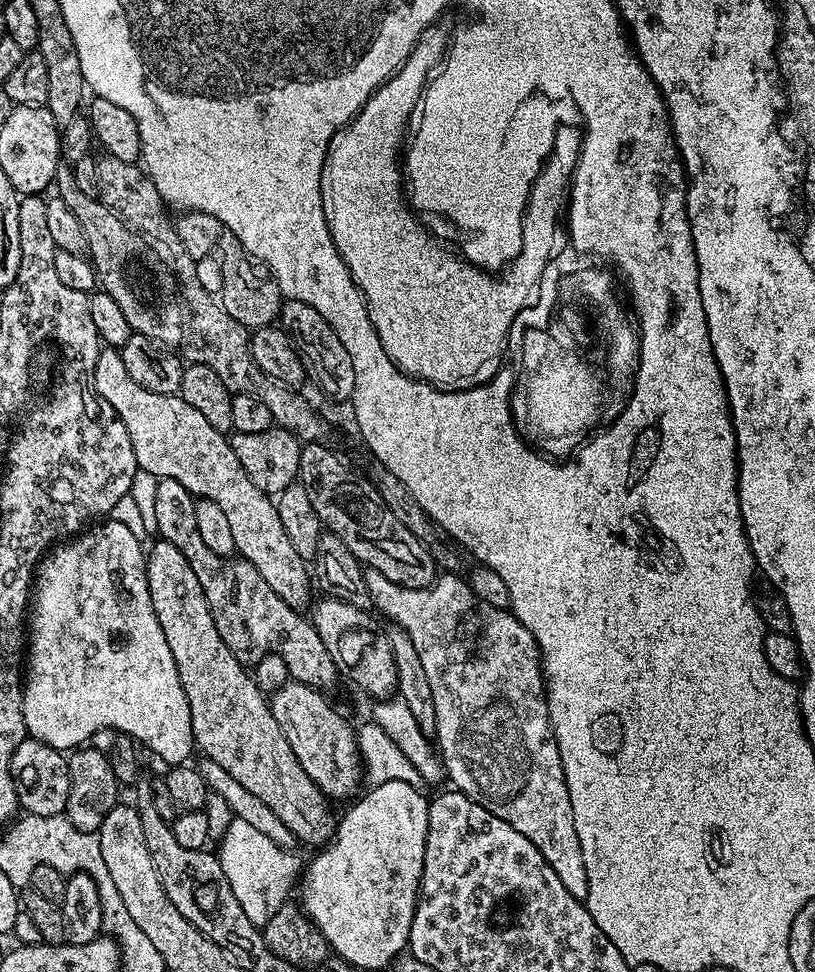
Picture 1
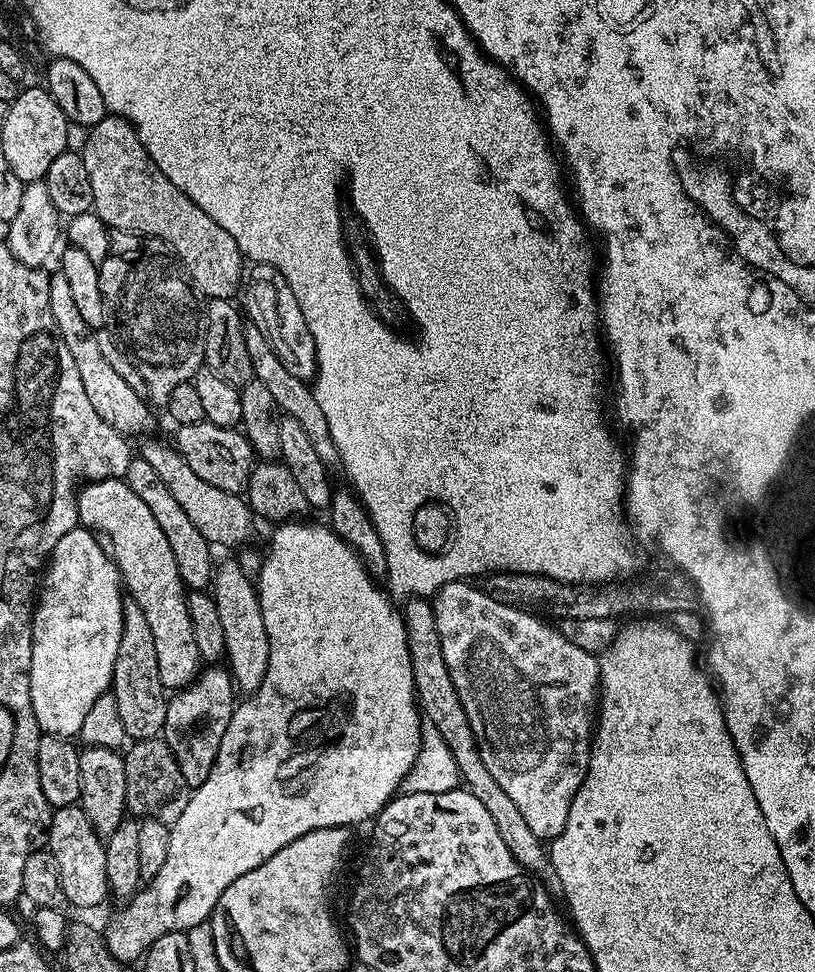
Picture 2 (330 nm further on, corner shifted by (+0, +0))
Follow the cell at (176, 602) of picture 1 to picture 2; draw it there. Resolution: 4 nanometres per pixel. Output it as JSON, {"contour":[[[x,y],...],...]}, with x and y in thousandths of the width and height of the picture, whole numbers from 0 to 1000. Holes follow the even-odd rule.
{"contour":[[[113,502],[113,514],[118,514],[118,519],[113,519],[113,523],[118,523],[118,535],[130,536],[125,547],[133,552],[135,571],[142,577],[151,604],[174,627],[184,644],[198,702],[206,710],[229,708],[247,690],[248,676],[238,656],[236,630],[231,626],[232,610],[226,604],[226,596],[218,591],[218,578],[213,578],[213,566],[209,566],[209,558],[204,558],[199,541],[194,541],[179,516],[174,516],[164,504],[152,506],[152,502],[142,502],[142,506],[128,510],[128,506]]]}

